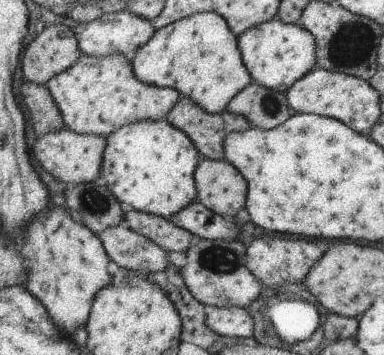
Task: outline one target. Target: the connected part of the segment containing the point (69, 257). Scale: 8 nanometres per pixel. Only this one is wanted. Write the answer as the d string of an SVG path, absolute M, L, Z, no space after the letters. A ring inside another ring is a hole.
M52 207L48 215L44 215L44 219L30 223L24 231L24 239L20 241L22 243L18 245L18 253L24 259L24 267L26 267L24 287L48 311L48 317L52 320L53 326L72 339L78 327L85 328L94 295L111 283L112 273L106 267L109 257L103 250L101 241L89 229L74 223L67 210L58 209L58 207Z

